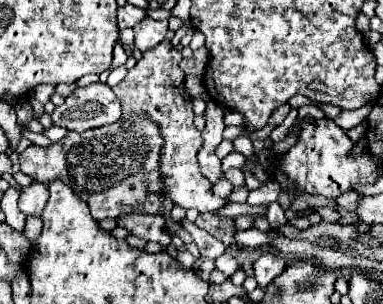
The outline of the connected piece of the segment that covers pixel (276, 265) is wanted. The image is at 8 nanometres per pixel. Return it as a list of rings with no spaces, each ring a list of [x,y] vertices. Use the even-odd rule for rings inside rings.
[[[267,252],[267,254],[259,256],[259,260],[253,264],[253,268],[255,268],[255,280],[257,280],[259,288],[265,288],[287,268],[287,264],[279,254]]]

